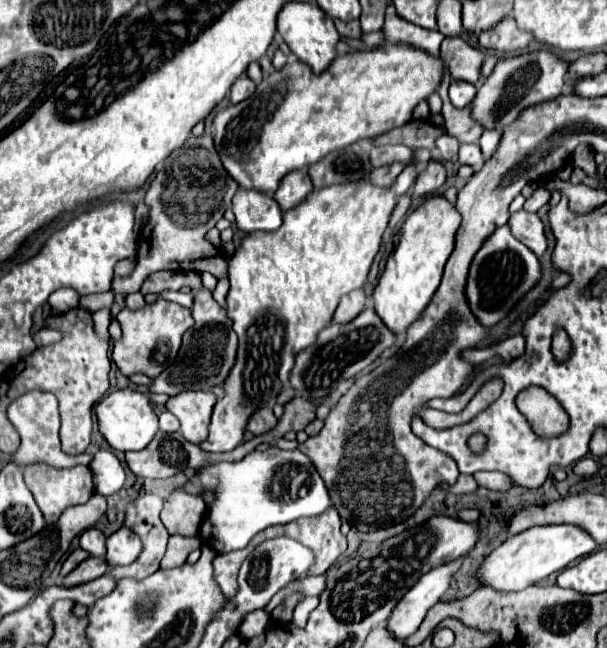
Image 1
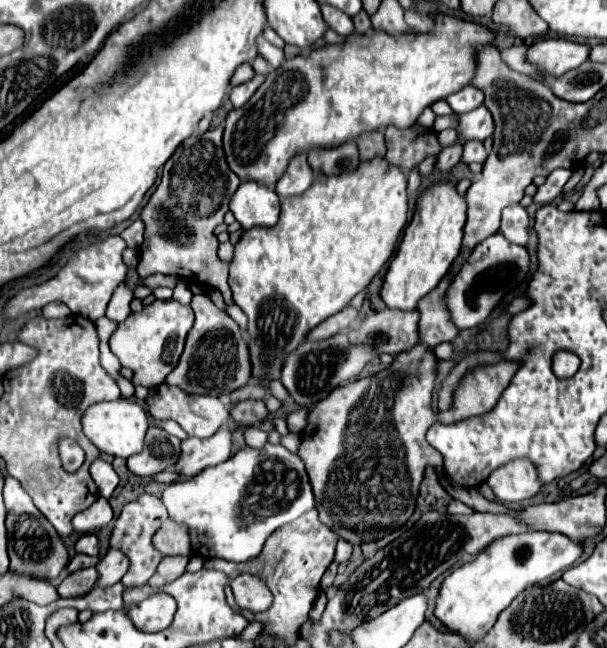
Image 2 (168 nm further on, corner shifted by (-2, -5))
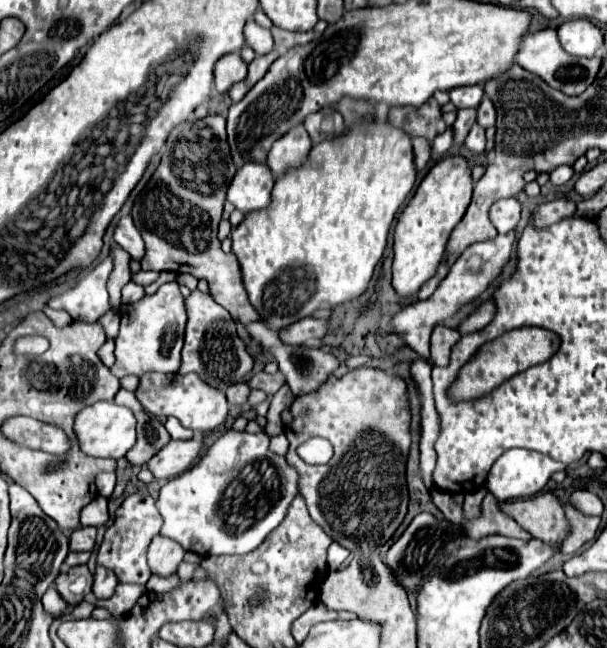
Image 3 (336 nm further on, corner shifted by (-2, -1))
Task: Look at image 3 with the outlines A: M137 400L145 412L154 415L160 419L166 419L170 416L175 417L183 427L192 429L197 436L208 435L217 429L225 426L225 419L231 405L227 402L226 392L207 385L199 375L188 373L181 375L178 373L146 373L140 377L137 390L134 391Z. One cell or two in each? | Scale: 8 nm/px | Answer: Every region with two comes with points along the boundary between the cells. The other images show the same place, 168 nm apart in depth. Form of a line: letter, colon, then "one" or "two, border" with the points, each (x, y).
A: one

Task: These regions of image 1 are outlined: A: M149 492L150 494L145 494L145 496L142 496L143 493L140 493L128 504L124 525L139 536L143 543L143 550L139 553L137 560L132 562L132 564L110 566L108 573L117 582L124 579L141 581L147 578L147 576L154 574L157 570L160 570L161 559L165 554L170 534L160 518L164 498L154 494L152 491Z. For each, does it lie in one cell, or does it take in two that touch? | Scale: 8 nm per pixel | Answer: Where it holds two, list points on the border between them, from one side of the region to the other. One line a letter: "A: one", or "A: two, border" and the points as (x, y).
A: one

